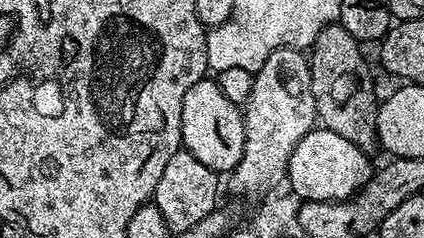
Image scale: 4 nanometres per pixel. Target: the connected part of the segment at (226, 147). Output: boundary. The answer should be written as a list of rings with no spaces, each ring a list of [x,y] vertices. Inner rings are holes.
[[[215,80],[199,81],[186,91],[186,99],[182,99],[182,145],[187,153],[198,159],[198,163],[210,167],[217,175],[231,174],[242,159],[244,114],[241,106],[230,103],[230,99],[222,95]]]

